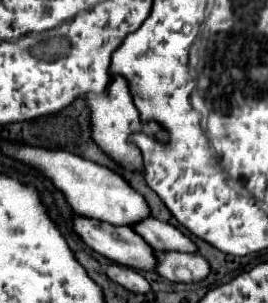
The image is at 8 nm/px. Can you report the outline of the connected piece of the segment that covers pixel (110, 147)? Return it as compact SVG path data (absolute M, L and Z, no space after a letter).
M115 75L111 85L107 87L105 93L87 93L85 95L85 105L89 109L89 127L91 127L91 139L97 143L97 147L111 157L119 167L127 169L127 171L139 171L143 173L143 157L137 145L133 145L129 141L129 135L145 131L149 133L153 139L159 139L161 143L169 141L169 133L155 121L141 121L139 119L139 111L133 103L133 95L129 91L127 79L121 75Z

